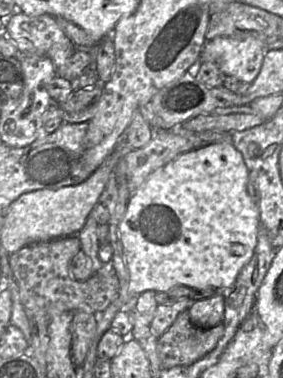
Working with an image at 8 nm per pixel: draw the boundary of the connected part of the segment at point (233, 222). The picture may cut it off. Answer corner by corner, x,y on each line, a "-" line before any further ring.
230,141
214,143
185,152
150,174
142,186
128,199
127,210
120,223
120,238
130,271
129,286
119,287
116,298
109,306
104,311
94,313
96,319
96,334
93,342
99,342
105,331
110,329
115,314
121,310
122,306
129,300
137,299
144,291
152,290
155,292
165,292
179,285
184,285
189,288
212,287
215,289
224,289
230,287
235,282
238,273
253,255
260,229
258,205
247,191
248,175
249,170
243,160
242,154

